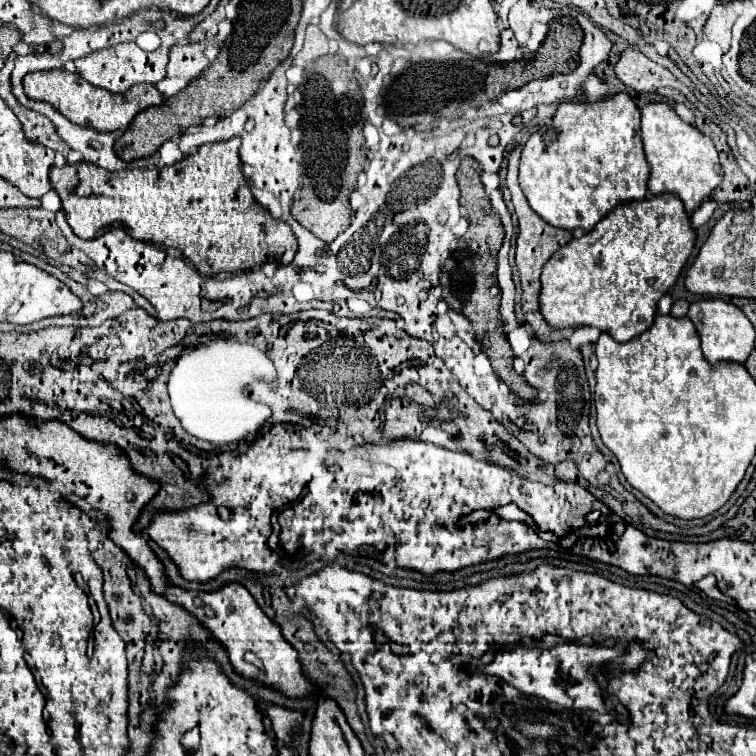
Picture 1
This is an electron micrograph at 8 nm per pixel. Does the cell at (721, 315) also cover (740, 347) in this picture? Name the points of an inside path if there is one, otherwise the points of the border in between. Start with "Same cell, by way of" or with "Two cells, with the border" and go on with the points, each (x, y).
Same cell, by way of (725, 331), (740, 343)

